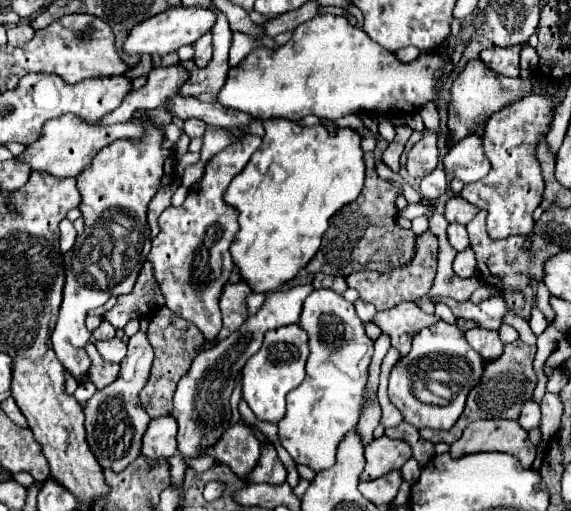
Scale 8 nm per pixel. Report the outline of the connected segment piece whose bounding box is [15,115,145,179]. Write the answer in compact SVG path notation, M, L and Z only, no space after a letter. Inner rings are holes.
M63 115L59 119L51 119L47 121L47 125L43 125L43 133L39 137L39 141L33 141L31 145L25 147L25 151L15 157L17 161L23 161L25 165L29 165L33 171L41 171L41 173L51 173L53 177L77 177L95 157L95 153L99 153L99 149L103 149L105 145L109 145L115 139L133 139L133 137L141 137L143 135L143 125L135 125L135 123L117 123L117 125L107 125L101 127L99 123L83 123L79 117L75 115Z

